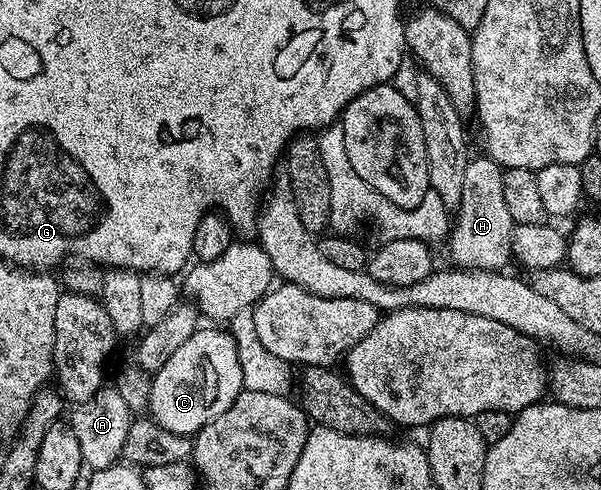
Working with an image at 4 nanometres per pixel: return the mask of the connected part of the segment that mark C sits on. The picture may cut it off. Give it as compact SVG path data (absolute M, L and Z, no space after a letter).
M209 327L213 329L198 328L196 333L179 347L163 363L159 372L152 374L149 386L151 387L151 399L149 400L149 413L152 420L158 421L161 426L172 433L184 433L196 435L200 429L211 419L219 419L231 403L243 392L241 381L213 381L213 385L201 385L201 369L213 369L213 353L217 357L237 357L237 340L232 332L221 327Z

